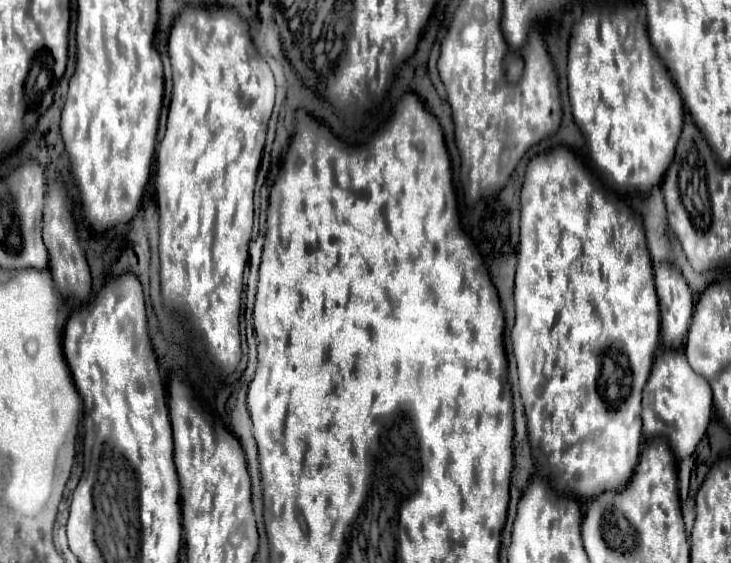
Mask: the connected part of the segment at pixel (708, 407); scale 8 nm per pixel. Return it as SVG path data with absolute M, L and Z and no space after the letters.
M666 348L660 350L642 394L644 436L646 438L666 436L676 458L684 460L692 456L698 442L706 434L710 416L712 416L712 390L708 382L688 366L688 360L682 350L666 350Z

